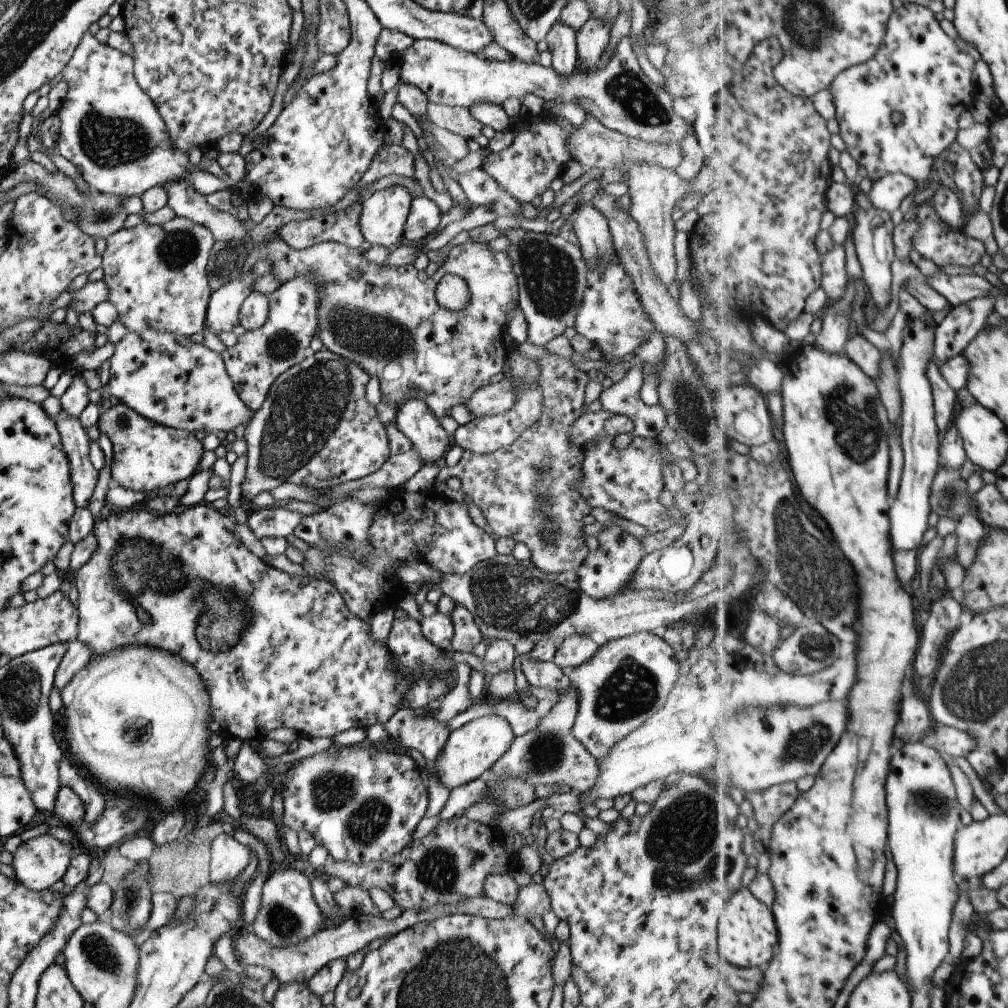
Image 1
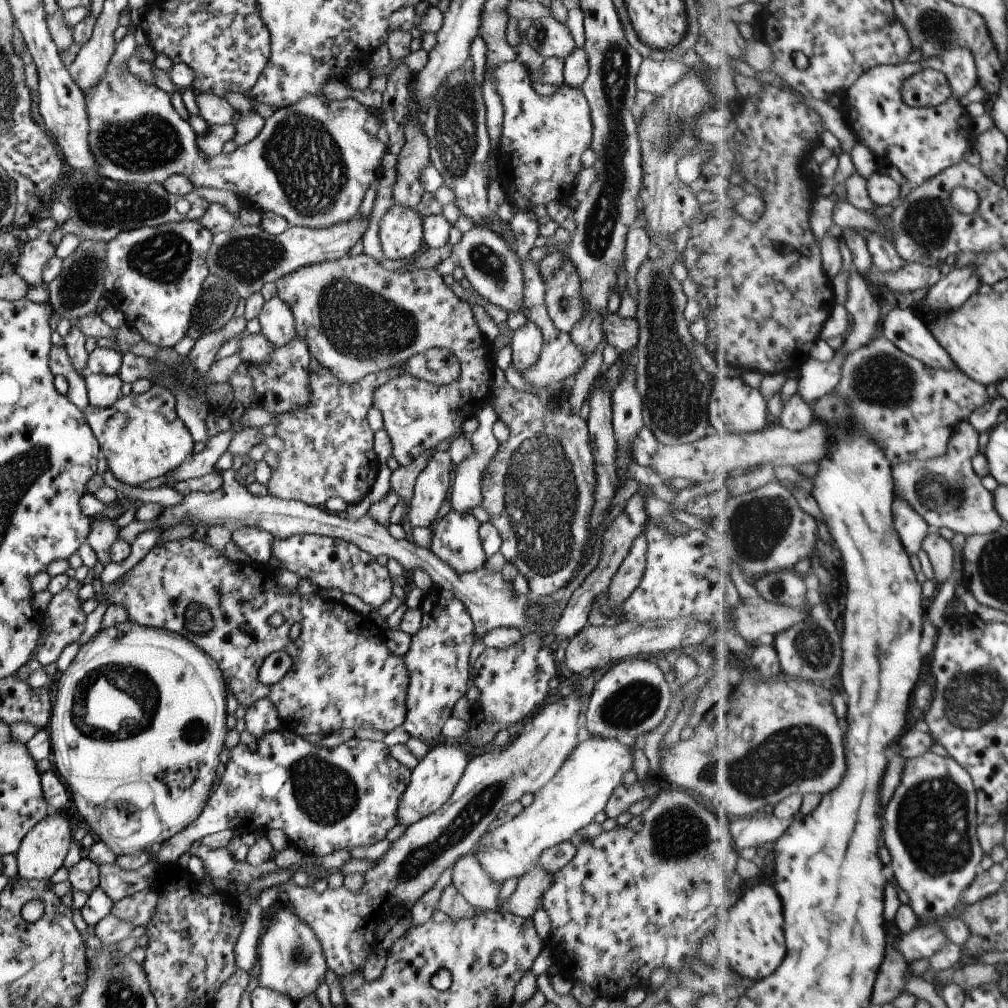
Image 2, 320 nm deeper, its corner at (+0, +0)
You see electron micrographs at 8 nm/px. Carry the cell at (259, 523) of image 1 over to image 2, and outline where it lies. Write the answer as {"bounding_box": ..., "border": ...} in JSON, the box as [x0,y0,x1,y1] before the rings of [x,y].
{"bounding_box":[230,527,271,562],"border":[[[252,527],[239,528],[231,534],[230,540],[249,557],[250,561],[268,562],[271,536],[265,530]]]}

